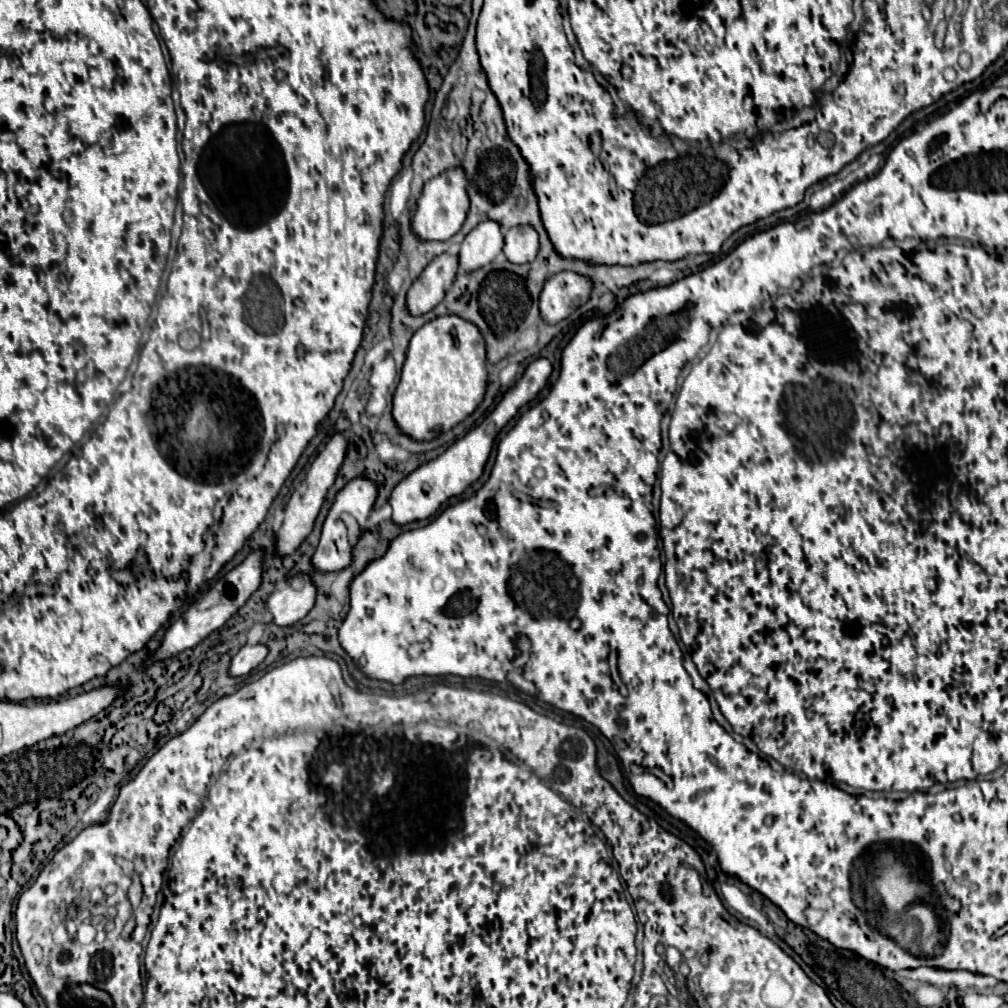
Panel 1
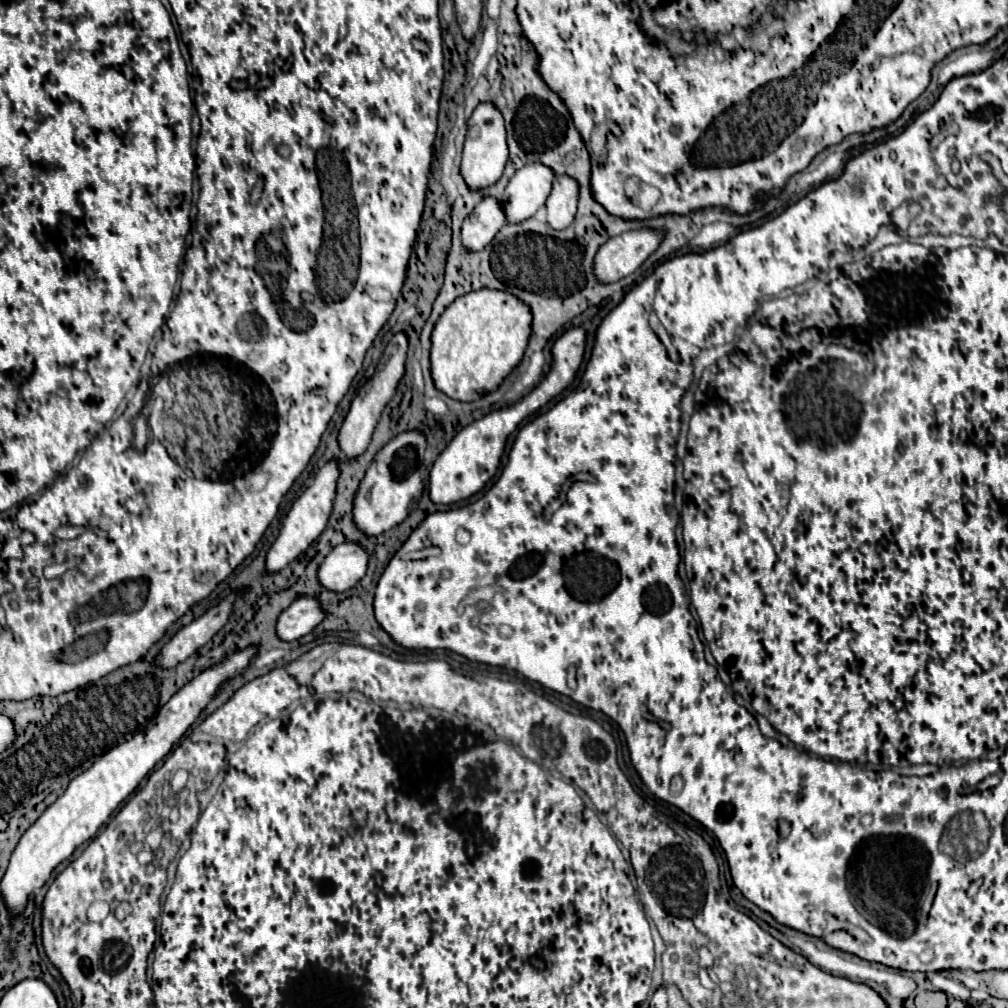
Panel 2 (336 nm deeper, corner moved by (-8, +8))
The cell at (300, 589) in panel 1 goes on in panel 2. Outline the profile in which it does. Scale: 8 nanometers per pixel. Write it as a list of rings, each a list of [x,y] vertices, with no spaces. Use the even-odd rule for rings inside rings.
[[[360,544],[336,546],[318,568],[318,582],[330,592],[346,592],[358,584],[368,566],[368,554]]]

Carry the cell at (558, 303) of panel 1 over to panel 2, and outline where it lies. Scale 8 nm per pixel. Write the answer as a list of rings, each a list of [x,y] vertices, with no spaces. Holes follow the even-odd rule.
[[[630,230],[620,236],[610,238],[606,244],[600,246],[600,250],[594,256],[594,276],[600,284],[612,284],[618,282],[620,278],[626,278],[632,274],[660,244],[662,234],[656,230]]]

